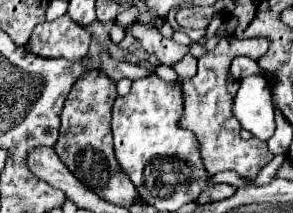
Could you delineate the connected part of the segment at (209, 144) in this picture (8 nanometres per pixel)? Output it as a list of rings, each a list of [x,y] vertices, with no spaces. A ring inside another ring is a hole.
[[[223,37],[217,47],[199,59],[199,71],[195,77],[183,81],[183,117],[179,119],[179,127],[191,131],[201,147],[201,159],[209,175],[219,171],[235,171],[241,179],[255,183],[257,173],[273,159],[273,153],[267,149],[267,143],[259,143],[253,137],[243,141],[239,137],[241,125],[233,115],[233,97],[225,89],[225,79],[229,75],[229,65],[235,56],[247,56],[258,60],[267,53],[269,43],[263,37],[251,39],[235,39]]]

